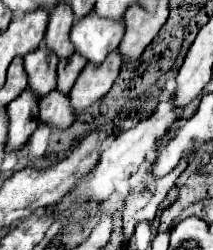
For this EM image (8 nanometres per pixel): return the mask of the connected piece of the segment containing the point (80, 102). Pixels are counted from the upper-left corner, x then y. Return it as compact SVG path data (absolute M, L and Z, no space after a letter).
M116 50L114 54L110 54L110 58L106 58L106 62L102 62L102 66L90 66L90 62L84 66L82 74L70 90L70 100L76 108L76 114L98 102L112 88L120 72L122 60L124 58Z

